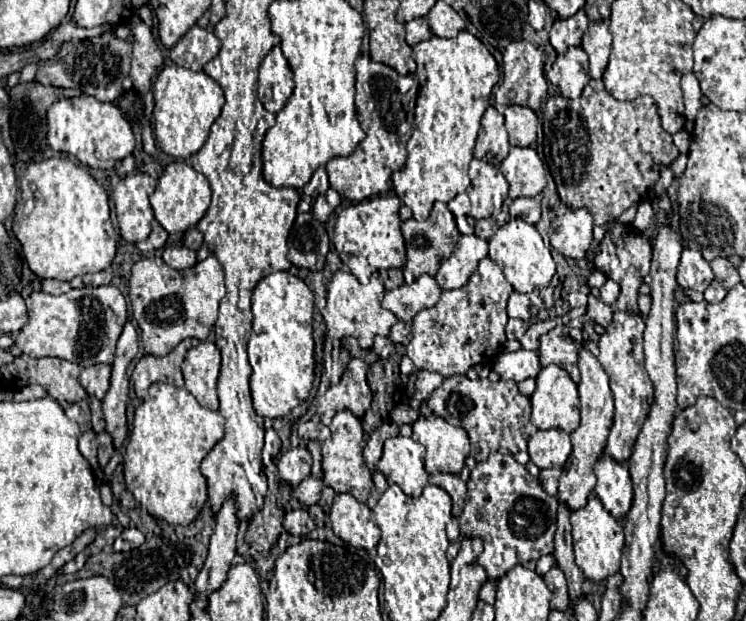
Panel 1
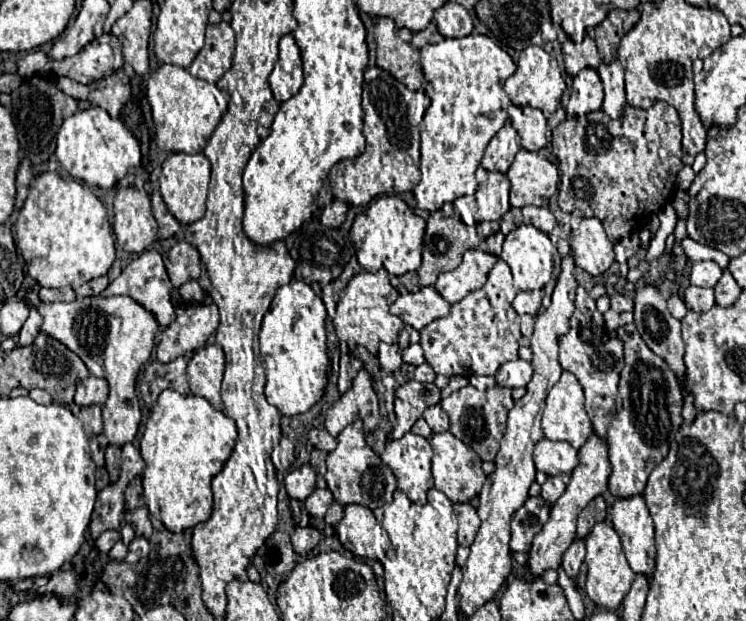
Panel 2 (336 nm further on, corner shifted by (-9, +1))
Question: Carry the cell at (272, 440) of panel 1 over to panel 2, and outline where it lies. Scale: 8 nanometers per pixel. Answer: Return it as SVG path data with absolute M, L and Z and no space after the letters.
M281 437L278 446L274 447L271 453L271 460L277 471L284 472L295 463L294 445L287 437Z

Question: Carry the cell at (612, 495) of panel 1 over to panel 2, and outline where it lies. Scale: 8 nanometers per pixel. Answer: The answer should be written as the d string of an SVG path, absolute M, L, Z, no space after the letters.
M641 495L619 499L613 505L613 527L621 539L629 567L651 581L655 571L653 521Z

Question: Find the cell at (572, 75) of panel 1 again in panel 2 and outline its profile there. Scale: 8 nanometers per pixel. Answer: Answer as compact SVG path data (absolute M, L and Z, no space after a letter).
M583 69L573 79L571 99L567 105L567 117L587 115L591 111L601 109L603 105L603 83L595 69Z

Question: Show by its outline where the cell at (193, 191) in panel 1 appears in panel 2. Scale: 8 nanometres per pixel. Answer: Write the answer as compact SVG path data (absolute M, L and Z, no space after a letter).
M173 153L165 159L163 163L163 171L159 177L159 185L161 185L161 195L163 201L167 203L169 211L173 213L173 217L183 223L189 225L197 219L201 219L205 215L205 199L207 199L207 187L209 187L209 173L211 173L211 163L203 153Z

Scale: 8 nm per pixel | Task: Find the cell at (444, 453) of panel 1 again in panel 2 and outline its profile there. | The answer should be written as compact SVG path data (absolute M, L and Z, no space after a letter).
M449 431L437 433L431 439L433 447L433 479L435 479L435 489L443 491L453 503L467 503L475 499L485 483L485 473L481 469L481 459L479 455L467 447L463 441L455 439Z

